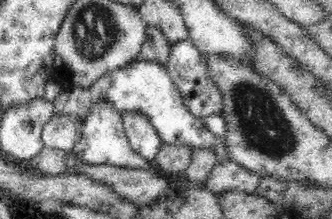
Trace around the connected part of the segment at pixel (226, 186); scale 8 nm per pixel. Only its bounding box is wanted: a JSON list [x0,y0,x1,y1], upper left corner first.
[204,160,260,195]

